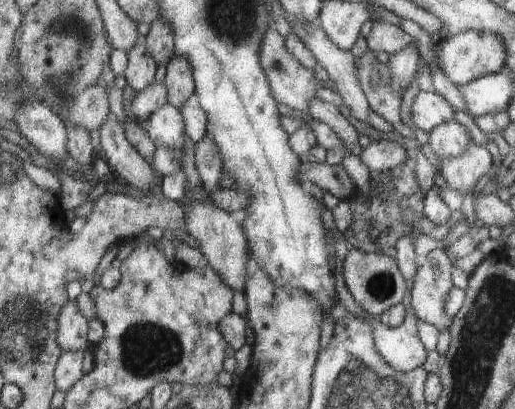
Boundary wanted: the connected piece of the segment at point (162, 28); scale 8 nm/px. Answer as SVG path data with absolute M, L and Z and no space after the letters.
M163 19L150 23L150 30L146 35L146 46L157 65L166 65L175 55L174 35L172 27Z

